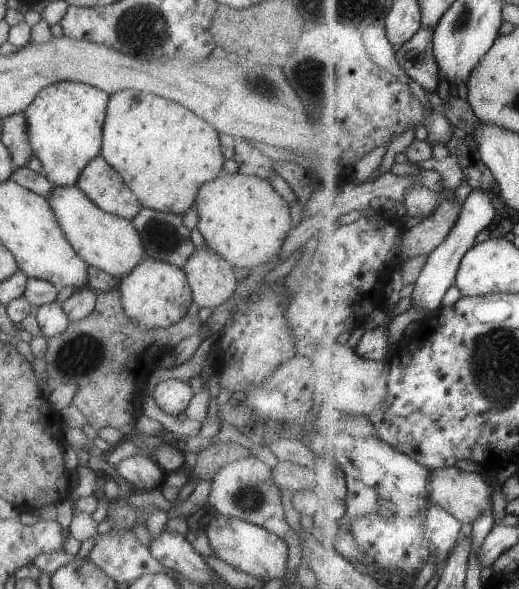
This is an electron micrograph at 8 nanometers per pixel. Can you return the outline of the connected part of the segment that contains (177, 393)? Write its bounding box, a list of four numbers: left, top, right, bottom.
[151,379,193,416]

